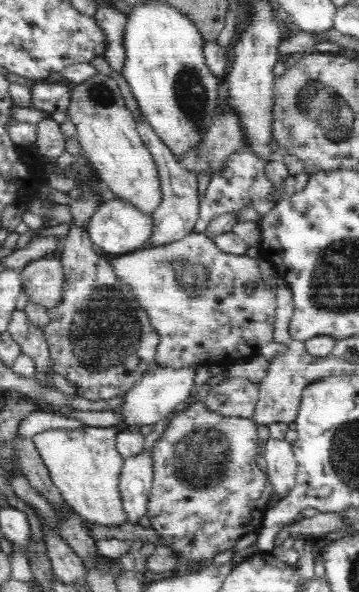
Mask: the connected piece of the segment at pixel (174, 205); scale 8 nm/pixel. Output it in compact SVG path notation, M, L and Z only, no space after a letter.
M143 115L135 120L137 131L141 135L141 139L151 152L153 159L156 161L159 172L159 180L161 181L162 203L156 208L153 213L154 218L154 232L149 237L150 247L158 247L166 244L171 244L182 237L191 234L196 226L199 218L199 204L198 200L198 174L188 172L179 165L179 162L172 156L170 147L158 138L155 134L154 127L146 122Z

